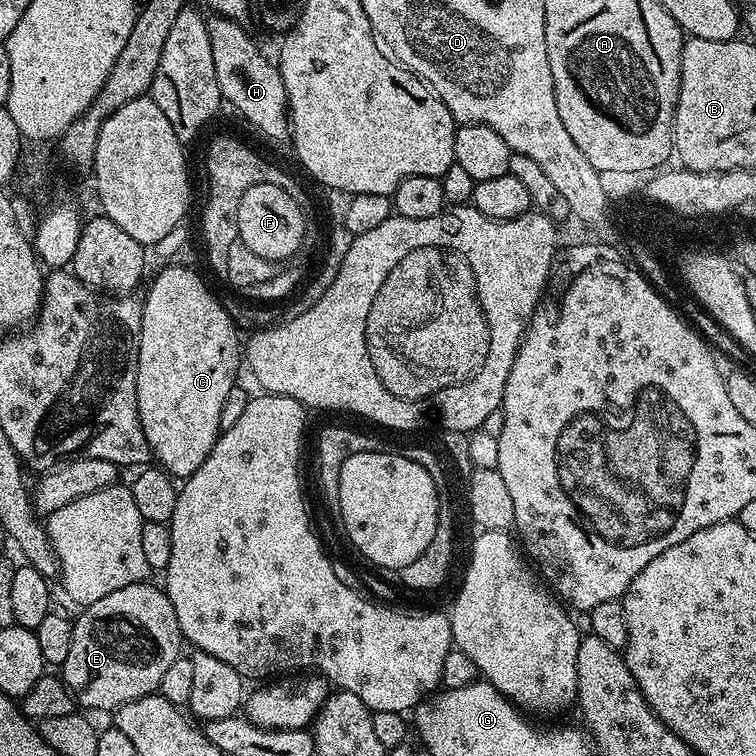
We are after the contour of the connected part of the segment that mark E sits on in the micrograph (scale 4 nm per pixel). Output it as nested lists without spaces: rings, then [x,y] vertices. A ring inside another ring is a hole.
[[[152,582],[122,586],[122,590],[114,590],[110,594],[106,594],[106,598],[98,598],[98,602],[87,605],[81,612],[84,613],[82,613],[80,617],[75,617],[72,626],[70,654],[66,654],[66,662],[62,666],[62,679],[64,685],[72,691],[72,697],[75,698],[77,705],[79,705],[81,709],[97,708],[100,712],[109,711],[108,713],[111,713],[126,702],[134,702],[134,698],[153,695],[160,687],[162,674],[166,674],[167,668],[182,654],[182,648],[180,648],[180,644],[182,645],[182,637],[180,634],[180,627],[178,626],[178,614],[174,614],[174,606],[170,602],[167,591],[160,586],[155,588]]]

